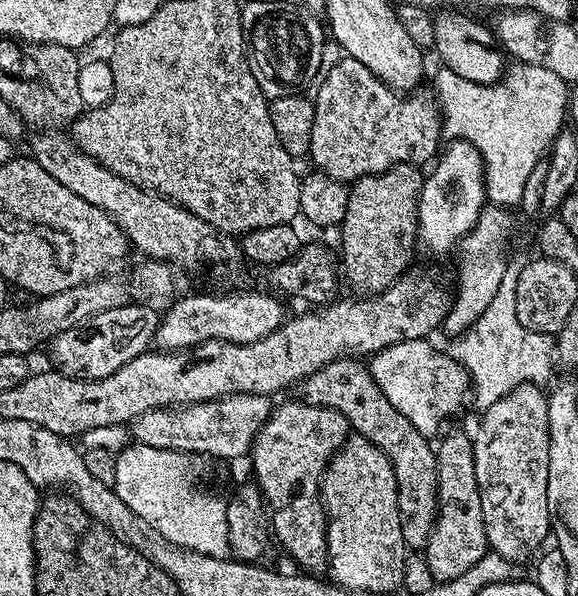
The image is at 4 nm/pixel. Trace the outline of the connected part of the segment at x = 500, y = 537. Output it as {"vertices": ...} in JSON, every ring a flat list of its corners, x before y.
{"vertices":[[532,384,516,387,481,414,478,434,475,432,472,437,487,546,506,561,515,563,521,563,525,557,533,558,543,548,542,540,552,533,548,507,548,403,547,394,542,392,539,386]]}

